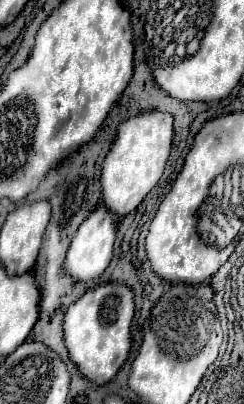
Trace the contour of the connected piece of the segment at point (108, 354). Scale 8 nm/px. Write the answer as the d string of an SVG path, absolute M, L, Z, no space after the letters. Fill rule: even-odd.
M104 283L86 291L72 303L64 317L64 345L80 373L94 385L116 377L130 351L130 323L134 317L134 293L122 283Z

